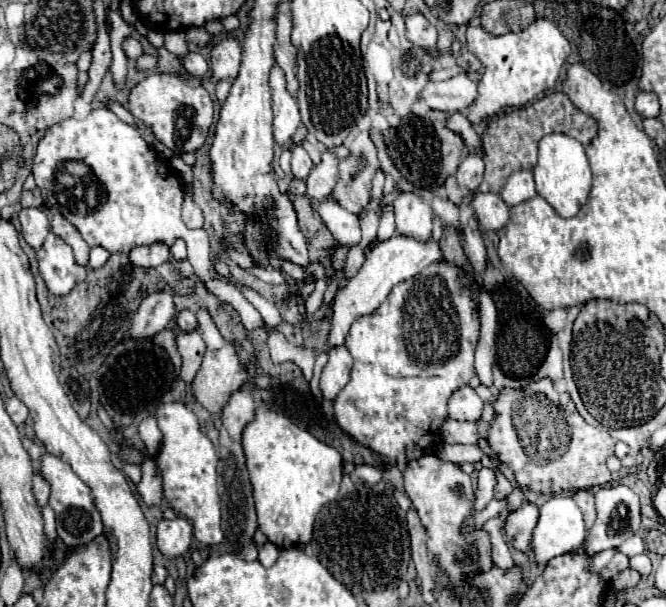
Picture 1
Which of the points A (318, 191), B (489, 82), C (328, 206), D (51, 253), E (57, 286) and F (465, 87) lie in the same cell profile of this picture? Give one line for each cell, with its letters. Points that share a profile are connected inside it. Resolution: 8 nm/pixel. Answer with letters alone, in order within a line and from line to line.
A
B
C
D E
F

